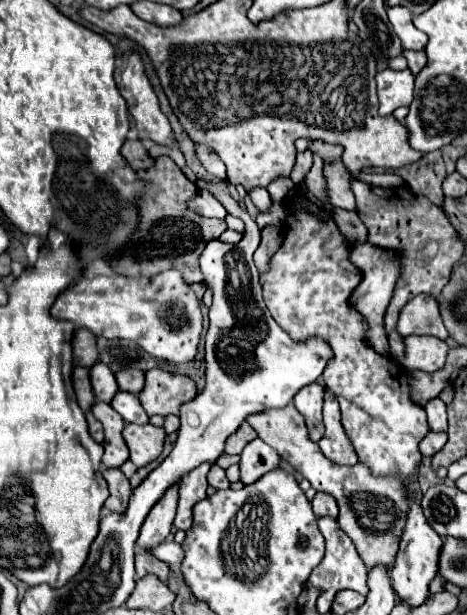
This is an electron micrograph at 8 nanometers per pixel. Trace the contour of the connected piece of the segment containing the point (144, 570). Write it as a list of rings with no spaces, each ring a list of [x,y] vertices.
[[[138,553],[136,555],[136,575],[138,577],[144,577],[148,573],[156,575],[160,581],[166,583],[168,581],[168,575],[170,575],[170,567],[168,567],[168,563],[156,559],[150,553]]]

